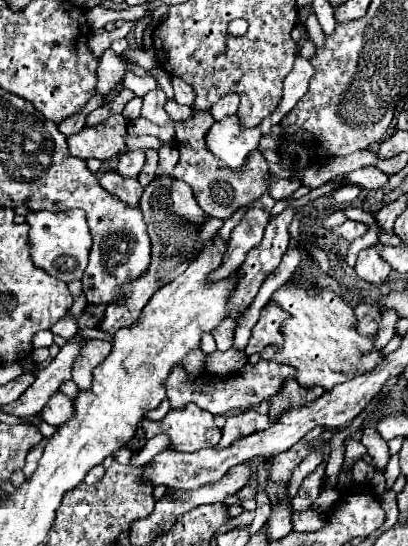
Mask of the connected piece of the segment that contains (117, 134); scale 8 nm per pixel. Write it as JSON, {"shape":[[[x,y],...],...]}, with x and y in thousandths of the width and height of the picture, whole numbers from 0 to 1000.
{"shape":[[[267,211],[233,233],[203,233],[194,244],[164,251],[169,280],[189,291],[233,288],[262,295],[306,273],[311,218],[301,211]]]}

